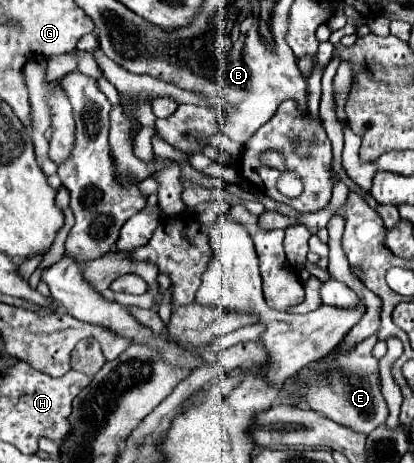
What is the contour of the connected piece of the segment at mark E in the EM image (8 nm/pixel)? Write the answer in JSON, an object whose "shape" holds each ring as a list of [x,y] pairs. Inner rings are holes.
{"shape":[[[371,336],[371,338],[361,340],[347,352],[335,350],[331,356],[325,356],[327,372],[331,372],[331,376],[315,374],[315,372],[323,372],[323,358],[307,364],[305,370],[299,370],[295,382],[301,386],[301,392],[303,392],[301,396],[309,404],[309,408],[323,414],[325,418],[329,418],[333,422],[339,422],[339,424],[353,428],[355,432],[363,432],[363,434],[369,434],[375,426],[385,424],[387,406],[383,404],[383,396],[381,396],[379,364],[371,354],[375,344],[377,344],[377,336]]]}

